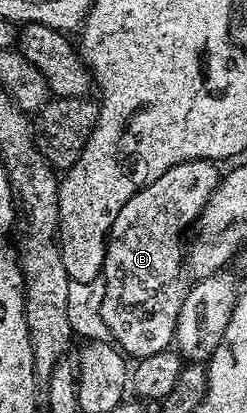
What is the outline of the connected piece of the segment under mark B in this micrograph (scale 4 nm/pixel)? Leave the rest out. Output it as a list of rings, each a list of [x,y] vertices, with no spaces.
[[[182,162],[169,168],[153,184],[141,188],[117,212],[111,231],[107,233],[107,251],[101,277],[105,284],[101,316],[108,325],[111,342],[128,359],[153,356],[153,352],[168,349],[174,343],[178,313],[185,293],[185,235],[194,227],[221,177],[220,167],[213,162]]]

